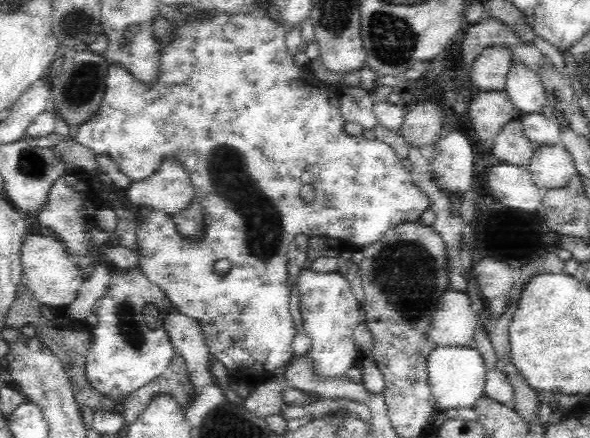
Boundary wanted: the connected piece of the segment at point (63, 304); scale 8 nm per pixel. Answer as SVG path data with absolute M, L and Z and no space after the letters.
M29 235L23 237L21 243L21 265L23 265L23 285L31 291L31 295L41 301L41 305L49 305L53 309L69 309L83 287L81 269L77 261L71 259L63 241L45 235Z

